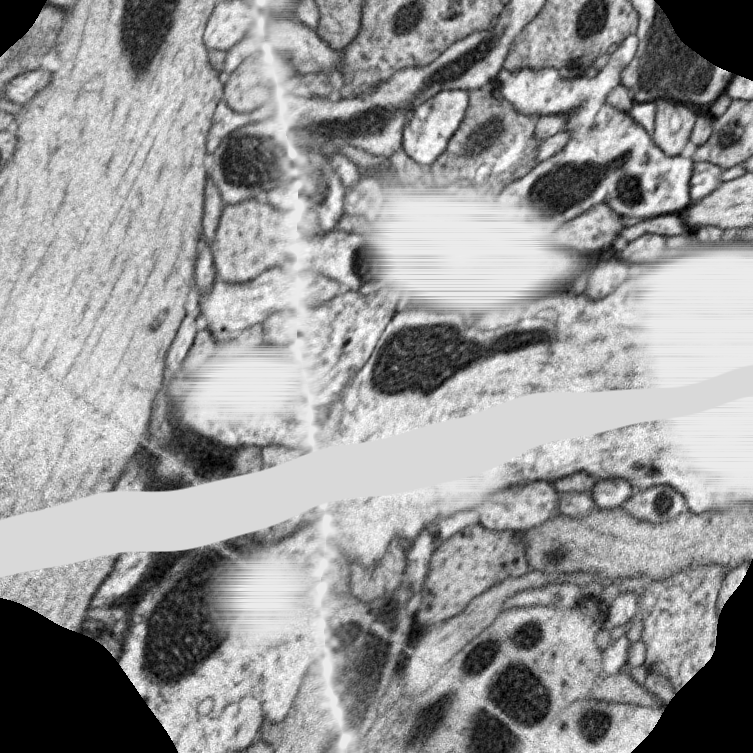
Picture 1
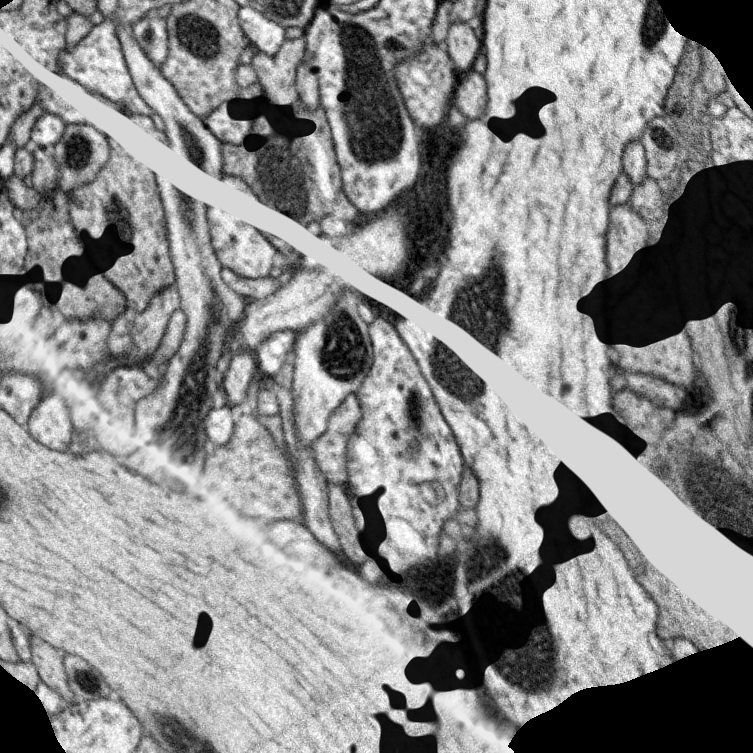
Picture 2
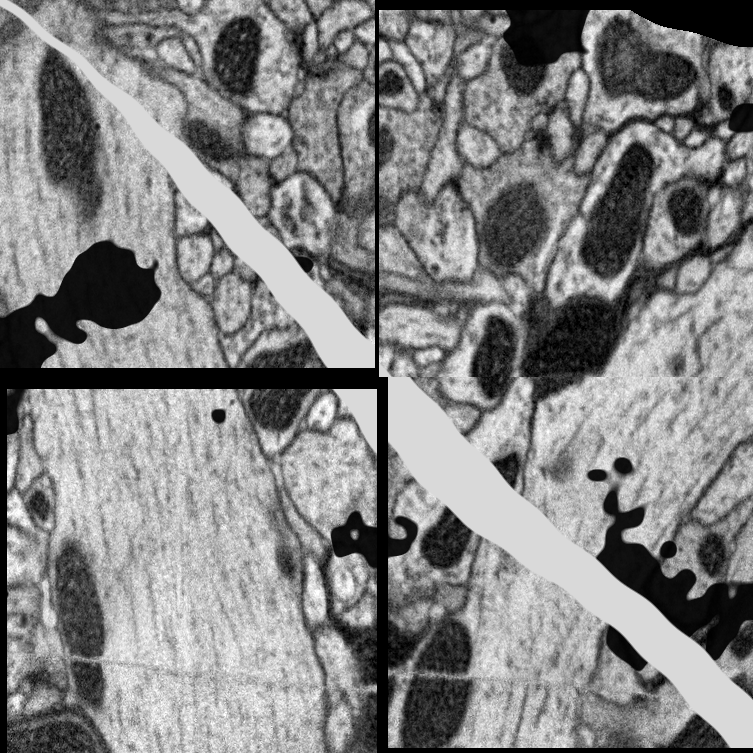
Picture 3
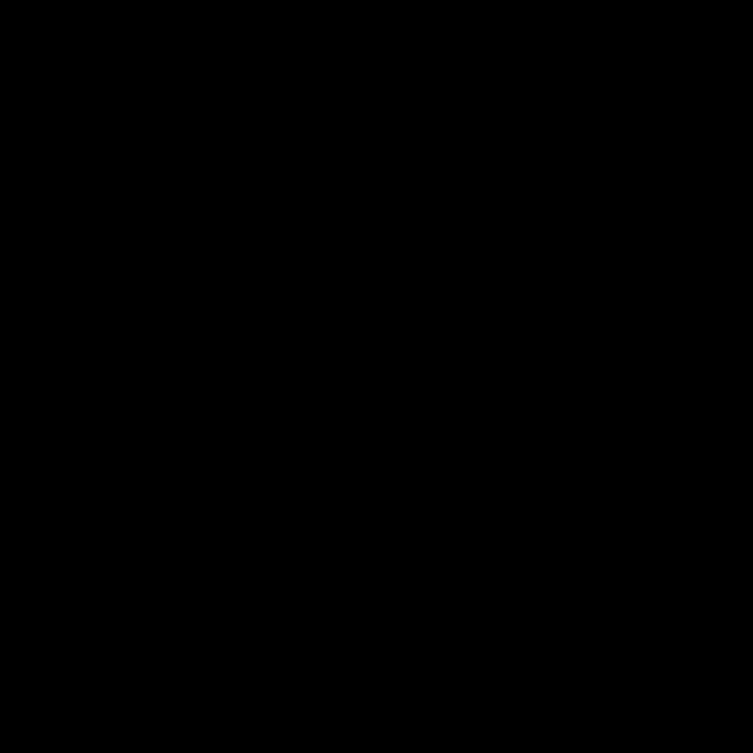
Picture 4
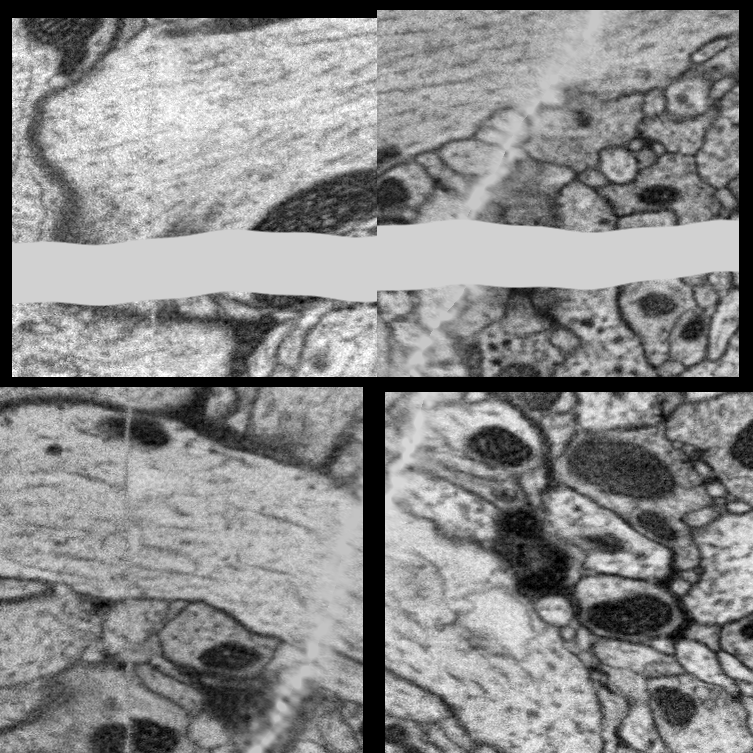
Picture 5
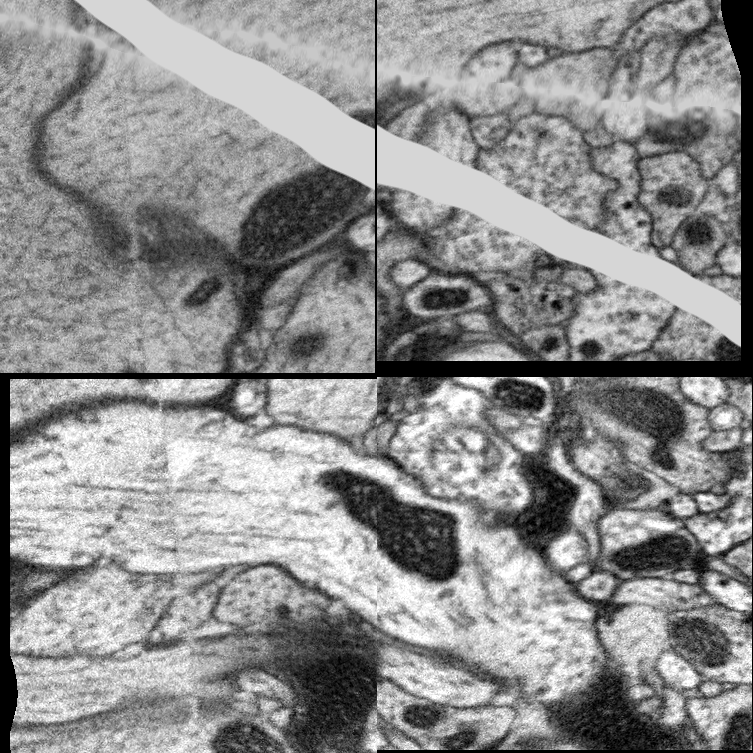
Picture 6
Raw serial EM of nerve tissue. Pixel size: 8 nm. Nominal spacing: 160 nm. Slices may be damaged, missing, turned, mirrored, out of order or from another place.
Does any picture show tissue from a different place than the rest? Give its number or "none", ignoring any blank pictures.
none

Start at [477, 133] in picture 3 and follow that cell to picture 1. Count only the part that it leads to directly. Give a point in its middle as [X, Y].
[610, 156]

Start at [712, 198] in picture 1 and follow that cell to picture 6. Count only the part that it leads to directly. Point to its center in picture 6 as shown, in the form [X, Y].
[733, 646]

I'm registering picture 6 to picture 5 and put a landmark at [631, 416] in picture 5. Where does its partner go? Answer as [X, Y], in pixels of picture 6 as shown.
[615, 332]

